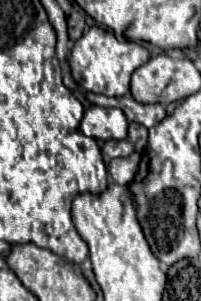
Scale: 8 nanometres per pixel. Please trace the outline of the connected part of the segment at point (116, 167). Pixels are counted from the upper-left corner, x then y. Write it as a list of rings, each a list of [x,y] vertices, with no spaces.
[[[133,152],[129,158],[115,158],[108,164],[108,172],[111,180],[119,185],[127,185],[135,178],[135,172],[139,167],[141,154]]]

